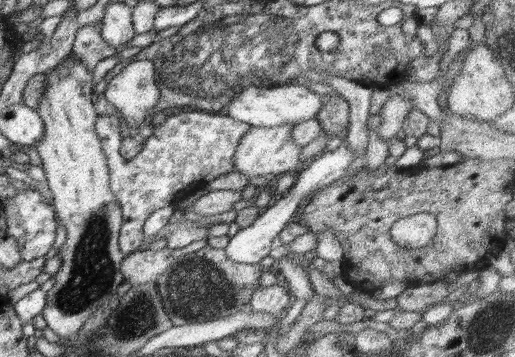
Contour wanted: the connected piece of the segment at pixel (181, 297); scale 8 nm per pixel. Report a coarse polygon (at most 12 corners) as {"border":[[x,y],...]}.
{"border":[[206,245],[155,282],[183,326],[236,314],[259,263]]}

